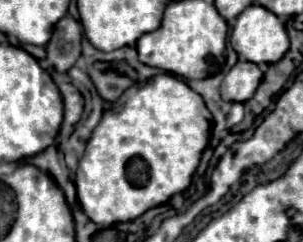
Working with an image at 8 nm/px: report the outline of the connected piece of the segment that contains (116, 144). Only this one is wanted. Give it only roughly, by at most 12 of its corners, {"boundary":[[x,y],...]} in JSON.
{"boundary":[[169,73],[93,129],[77,199],[133,221],[189,187],[211,123]]}

